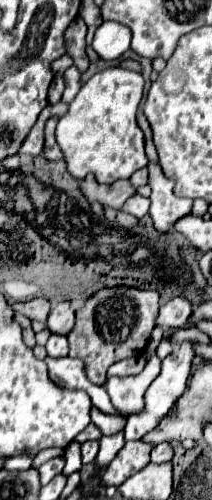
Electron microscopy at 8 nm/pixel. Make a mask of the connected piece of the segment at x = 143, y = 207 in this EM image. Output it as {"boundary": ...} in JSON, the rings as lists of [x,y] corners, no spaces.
{"boundary":[[[135,194],[135,196],[131,196],[131,200],[127,200],[123,210],[133,214],[135,218],[143,218],[147,214],[147,210],[149,210],[149,198],[143,198],[143,196]]]}

